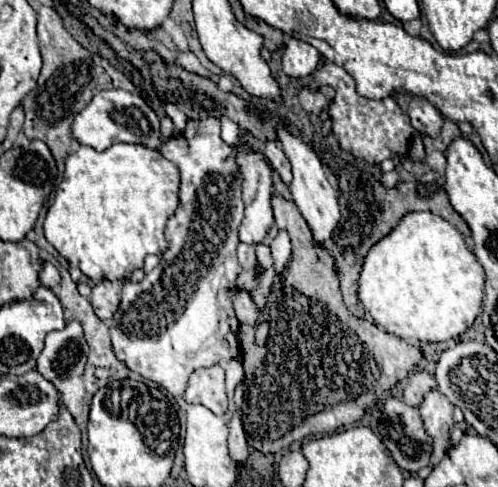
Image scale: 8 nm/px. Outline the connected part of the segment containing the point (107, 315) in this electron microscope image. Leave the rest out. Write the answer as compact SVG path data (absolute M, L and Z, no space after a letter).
M100 281L92 287L90 303L94 307L94 313L100 319L112 319L112 315L118 311L120 305L120 287L116 287L110 281Z

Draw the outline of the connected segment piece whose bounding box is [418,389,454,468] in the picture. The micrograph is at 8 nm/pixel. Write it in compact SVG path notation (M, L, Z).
M432 389L424 397L418 411L424 421L424 431L434 441L434 450L429 463L429 466L433 468L440 463L440 459L446 455L450 447L450 431L454 427L454 421L452 421L454 405L438 389Z

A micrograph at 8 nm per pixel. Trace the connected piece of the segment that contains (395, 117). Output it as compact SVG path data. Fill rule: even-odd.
M322 63L314 71L310 81L312 81L310 83L312 87L330 85L336 91L336 97L328 107L328 115L332 119L332 133L338 139L340 149L352 153L358 159L364 159L366 163L380 163L384 159L392 159L394 155L402 157L404 153L408 153L410 137L416 131L410 125L408 115L396 103L396 95L388 95L386 99L380 99L380 101L372 101L358 95L354 79L334 63Z

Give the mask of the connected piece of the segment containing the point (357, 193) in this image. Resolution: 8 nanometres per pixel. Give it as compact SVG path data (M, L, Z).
M332 151L320 153L320 159L328 167L332 167L332 171L336 175L336 181L338 181L338 189L340 189L342 217L340 217L340 223L338 223L336 233L334 233L332 255L336 257L336 267L340 267L340 271L342 271L344 303L356 317L364 317L364 307L362 307L362 303L358 299L358 277L360 277L360 271L362 271L364 257L368 255L368 251L382 237L386 237L398 225L398 221L406 213L412 213L412 211L432 211L434 215L440 215L442 219L452 223L464 237L470 237L470 227L468 227L468 223L464 223L464 219L448 203L448 195L444 191L444 179L438 173L430 171L430 173L426 173L422 177L422 181L400 183L400 187L386 189L386 187L380 185L378 179L372 177L372 173L354 169L350 163L342 161Z

